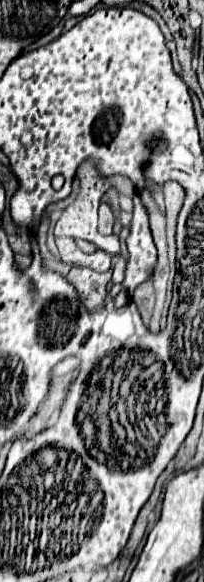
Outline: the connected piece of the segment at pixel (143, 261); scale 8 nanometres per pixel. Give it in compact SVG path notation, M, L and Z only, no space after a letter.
M134 196L134 218L130 224L130 236L128 236L128 266L126 276L122 282L122 288L136 288L140 282L148 280L156 266L156 246L150 234L150 222L148 214L144 214L144 204L140 196Z

